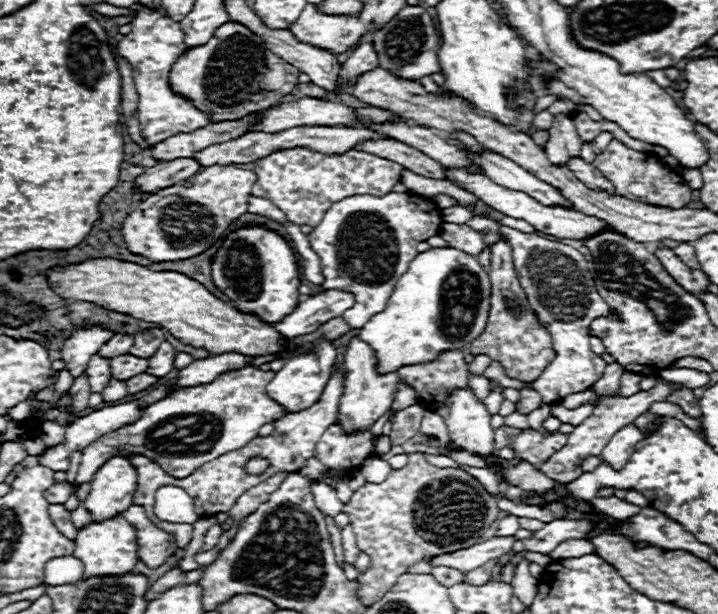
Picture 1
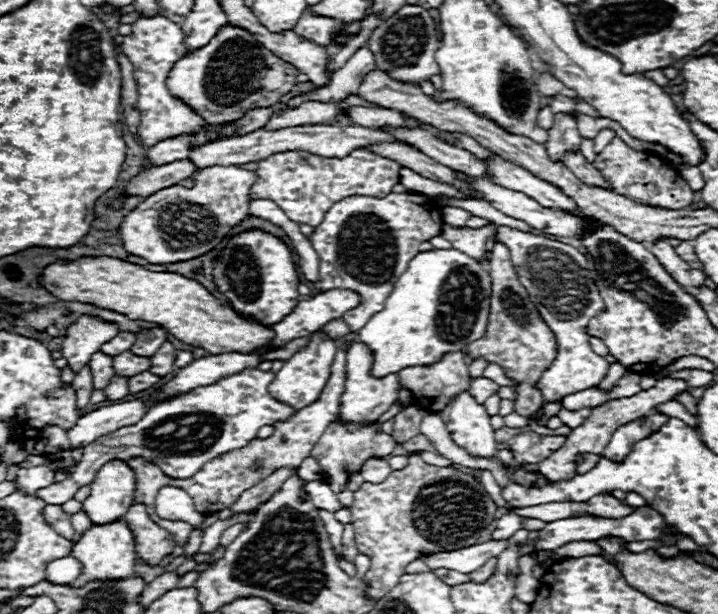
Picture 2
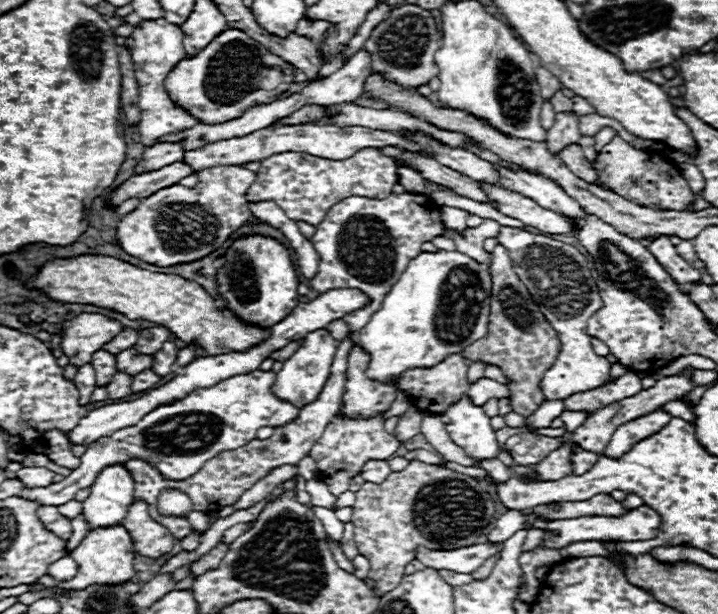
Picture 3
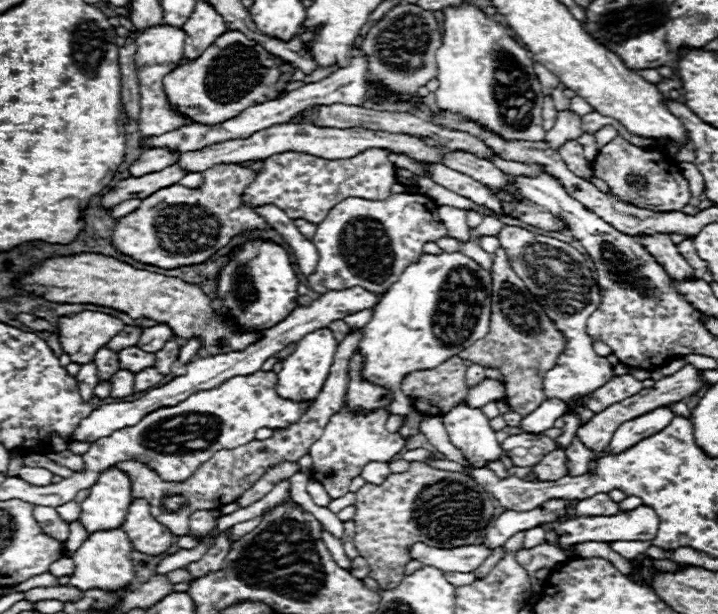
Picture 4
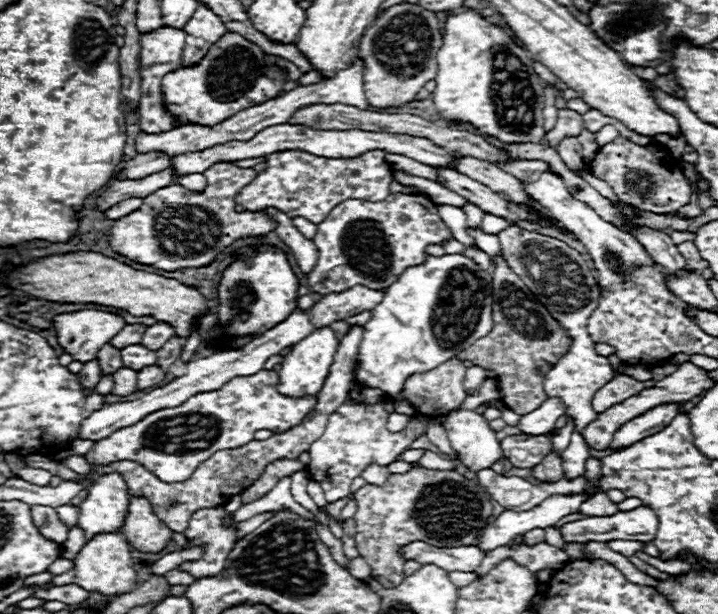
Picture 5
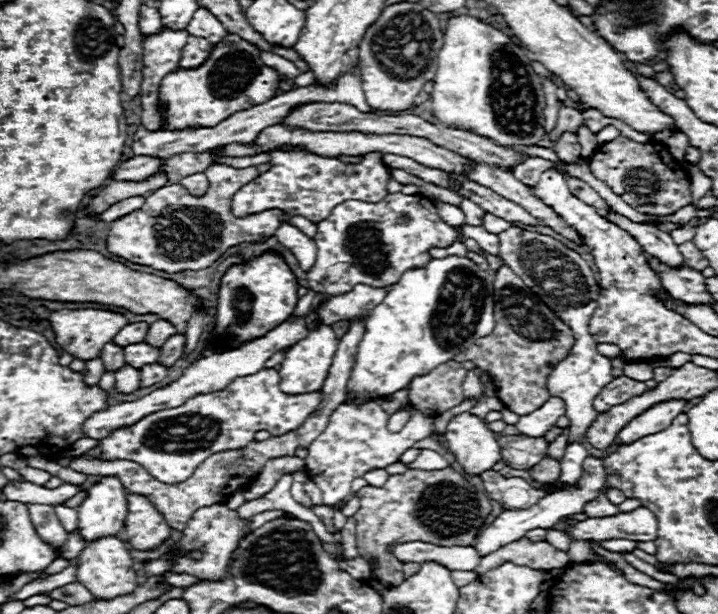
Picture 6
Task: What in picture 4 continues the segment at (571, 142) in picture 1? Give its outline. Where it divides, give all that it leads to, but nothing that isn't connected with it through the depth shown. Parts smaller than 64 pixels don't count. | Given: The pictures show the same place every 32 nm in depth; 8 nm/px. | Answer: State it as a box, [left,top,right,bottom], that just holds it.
[546,110,582,150]

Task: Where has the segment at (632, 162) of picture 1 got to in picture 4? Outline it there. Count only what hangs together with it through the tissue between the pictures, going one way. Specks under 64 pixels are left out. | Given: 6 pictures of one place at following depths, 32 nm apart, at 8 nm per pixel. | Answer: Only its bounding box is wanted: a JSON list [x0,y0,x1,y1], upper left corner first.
[592,136,690,212]

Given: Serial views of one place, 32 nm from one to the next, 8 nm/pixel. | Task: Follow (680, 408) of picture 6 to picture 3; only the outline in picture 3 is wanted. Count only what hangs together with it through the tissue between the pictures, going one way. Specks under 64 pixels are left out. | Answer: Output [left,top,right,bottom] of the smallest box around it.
[606,410,670,458]

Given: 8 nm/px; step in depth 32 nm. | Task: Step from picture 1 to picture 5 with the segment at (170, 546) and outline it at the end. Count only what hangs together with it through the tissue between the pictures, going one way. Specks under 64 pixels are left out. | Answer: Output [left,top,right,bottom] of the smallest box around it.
[122,496,172,552]

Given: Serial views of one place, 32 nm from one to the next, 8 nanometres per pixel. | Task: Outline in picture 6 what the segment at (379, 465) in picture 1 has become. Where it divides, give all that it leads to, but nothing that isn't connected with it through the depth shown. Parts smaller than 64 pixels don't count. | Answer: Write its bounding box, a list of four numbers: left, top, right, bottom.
[364,470,388,486]

